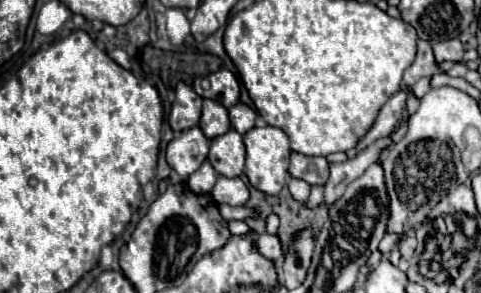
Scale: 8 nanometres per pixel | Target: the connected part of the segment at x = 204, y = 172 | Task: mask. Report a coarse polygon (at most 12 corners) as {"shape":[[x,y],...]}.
{"shape":[[208,160],[188,182],[192,192],[206,194],[212,192],[216,170]]}

